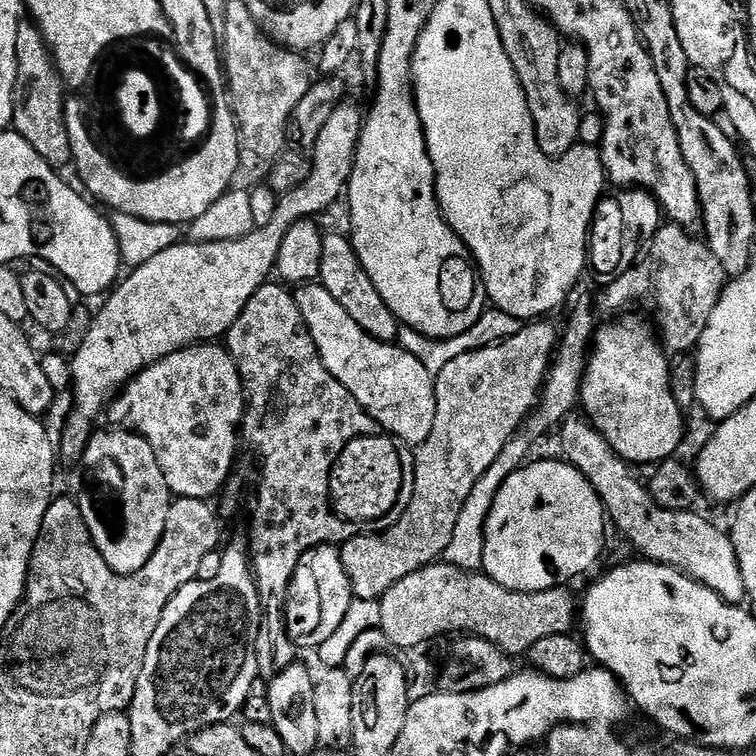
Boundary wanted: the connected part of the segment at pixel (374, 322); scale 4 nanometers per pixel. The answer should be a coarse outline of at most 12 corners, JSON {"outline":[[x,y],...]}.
{"outline":[[325,235],[318,283],[366,334],[389,342],[400,320],[347,235]]}

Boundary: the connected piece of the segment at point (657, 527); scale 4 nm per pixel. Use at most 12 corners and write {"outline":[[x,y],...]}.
{"outline":[[587,419],[560,424],[563,459],[643,559],[727,604],[748,595],[732,537],[660,508]]}

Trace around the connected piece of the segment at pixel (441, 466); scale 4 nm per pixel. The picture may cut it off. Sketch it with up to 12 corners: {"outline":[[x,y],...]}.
{"outline":[[558,328],[434,376],[394,523],[340,548],[355,599],[443,557],[474,482],[537,405]]}

